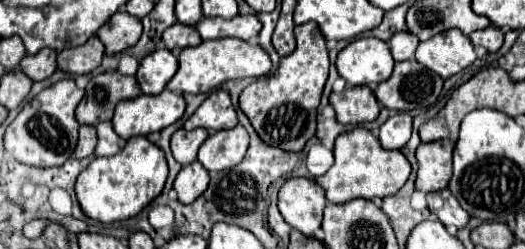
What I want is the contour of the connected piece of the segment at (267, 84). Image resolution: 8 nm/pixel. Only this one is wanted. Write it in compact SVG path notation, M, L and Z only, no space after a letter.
M309 21L305 25L297 25L295 39L295 51L281 59L279 69L273 75L247 85L239 97L239 105L249 117L257 135L267 145L279 147L289 153L303 151L305 143L315 137L317 107L323 93L323 85L329 75L329 55L325 47L325 37L321 37L317 23Z

